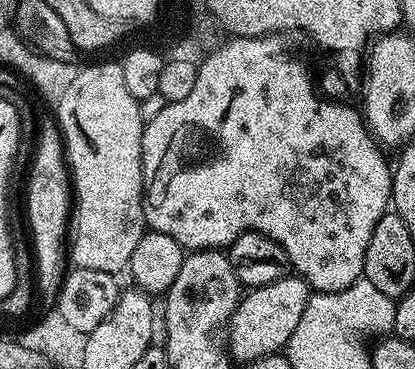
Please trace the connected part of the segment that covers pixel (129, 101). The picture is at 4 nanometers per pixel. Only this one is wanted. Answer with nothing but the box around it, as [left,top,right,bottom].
[58,61,146,275]

